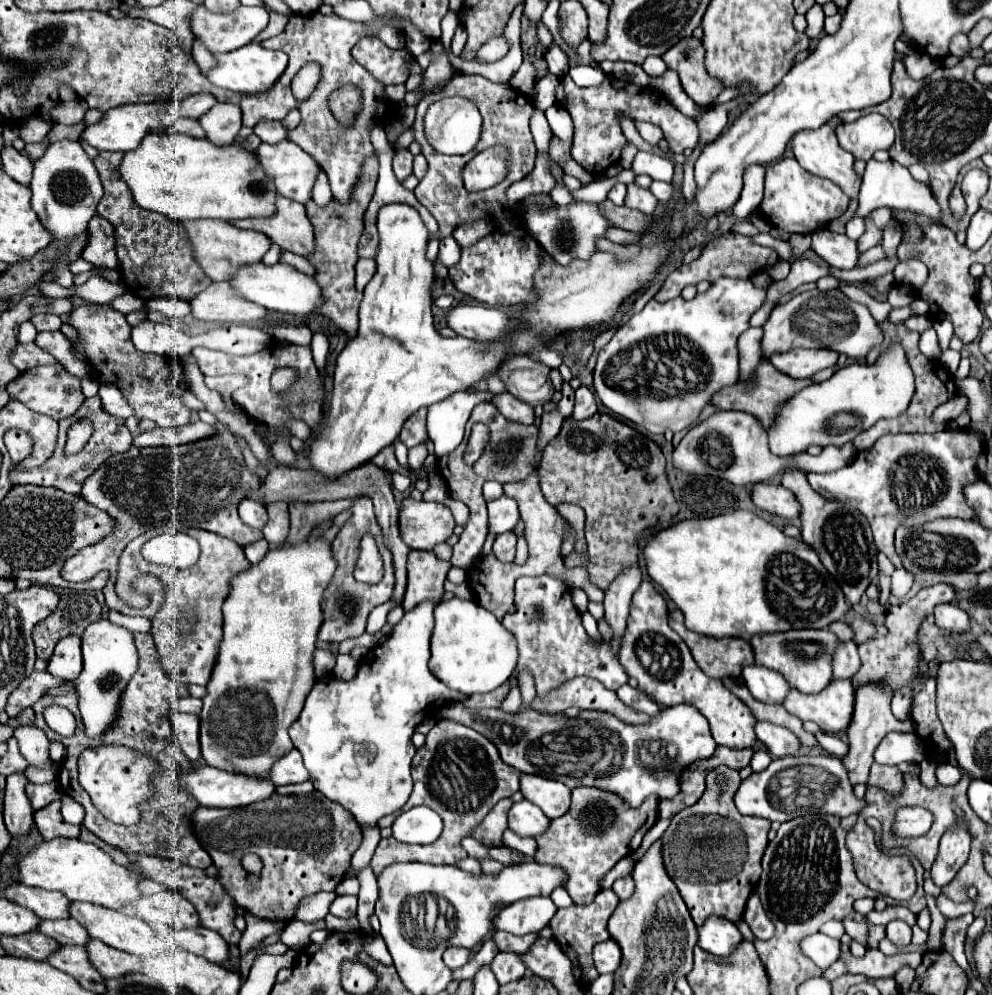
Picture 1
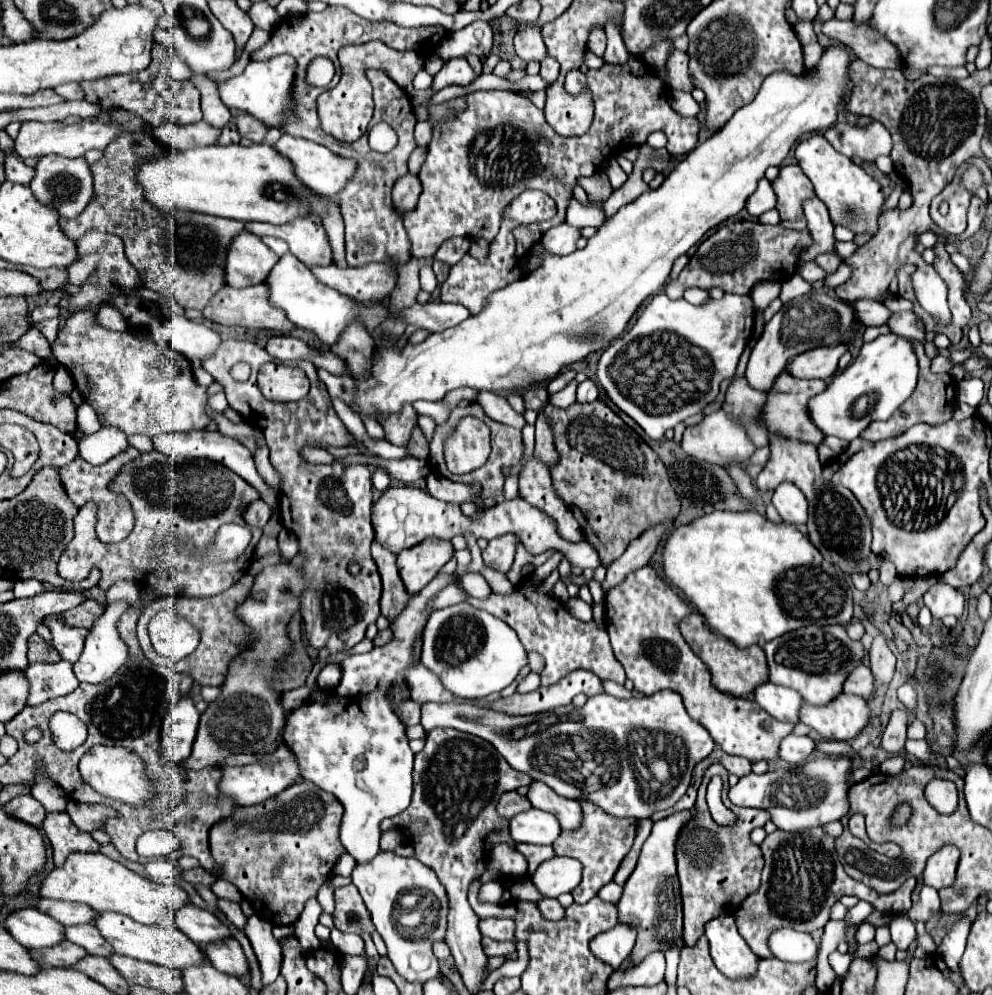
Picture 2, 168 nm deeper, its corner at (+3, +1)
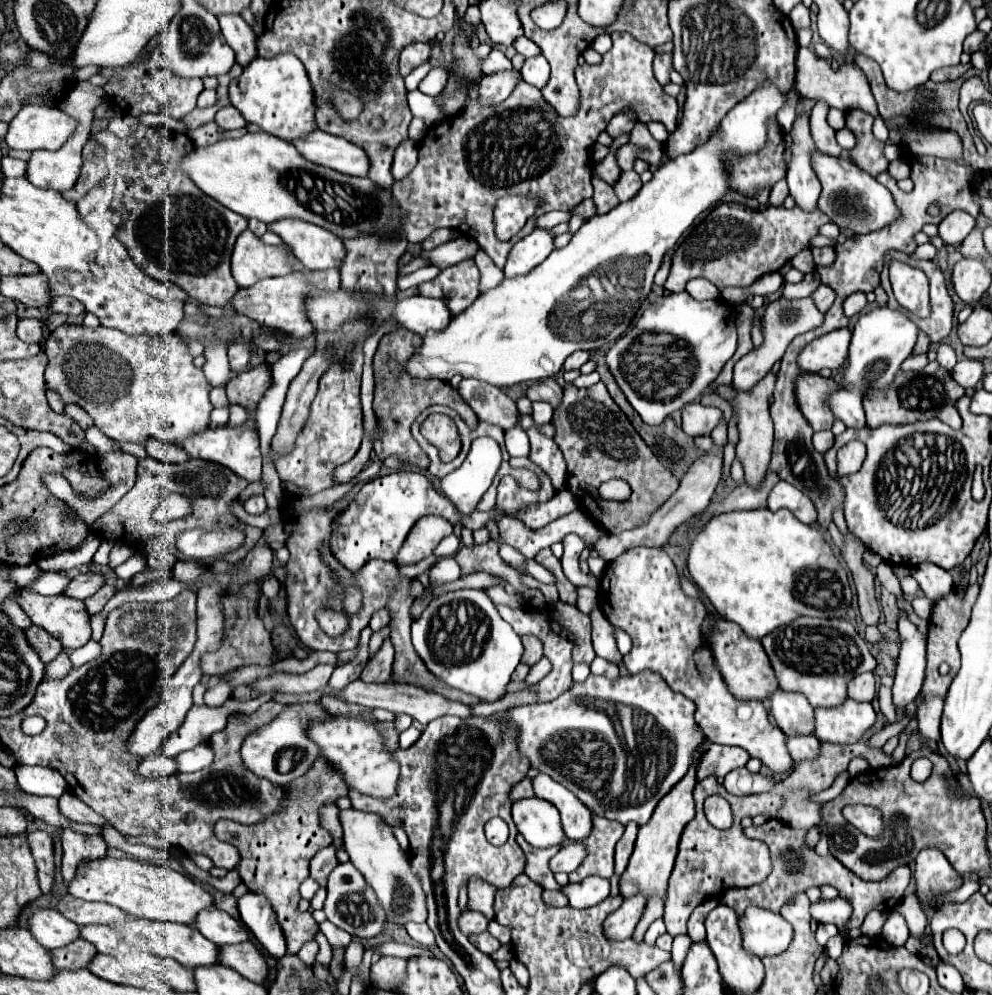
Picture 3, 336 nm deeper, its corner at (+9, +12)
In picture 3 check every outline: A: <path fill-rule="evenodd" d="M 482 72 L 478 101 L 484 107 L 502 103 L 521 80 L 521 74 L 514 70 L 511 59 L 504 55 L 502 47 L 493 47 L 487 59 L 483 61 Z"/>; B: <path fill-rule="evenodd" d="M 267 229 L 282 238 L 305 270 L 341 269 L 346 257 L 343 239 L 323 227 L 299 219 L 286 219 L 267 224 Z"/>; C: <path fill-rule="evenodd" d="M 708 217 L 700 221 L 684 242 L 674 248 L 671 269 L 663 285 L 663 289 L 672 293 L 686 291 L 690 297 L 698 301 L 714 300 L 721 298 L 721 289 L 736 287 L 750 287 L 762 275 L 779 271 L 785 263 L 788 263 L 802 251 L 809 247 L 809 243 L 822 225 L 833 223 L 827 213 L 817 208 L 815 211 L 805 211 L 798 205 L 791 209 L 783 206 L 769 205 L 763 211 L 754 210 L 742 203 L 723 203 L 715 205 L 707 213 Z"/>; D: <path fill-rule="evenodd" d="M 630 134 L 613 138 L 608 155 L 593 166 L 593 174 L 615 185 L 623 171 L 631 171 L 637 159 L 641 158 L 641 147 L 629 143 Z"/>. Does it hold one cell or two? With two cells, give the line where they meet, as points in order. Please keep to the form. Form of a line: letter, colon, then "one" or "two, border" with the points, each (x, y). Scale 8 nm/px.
A: two, border (513, 70), (498, 71), (483, 74)
B: one
C: two, border (685, 289), (685, 285), (693, 277), (702, 277), (707, 278), (720, 290)
D: two, border (628, 143), (622, 145), (615, 154), (617, 165), (622, 171)

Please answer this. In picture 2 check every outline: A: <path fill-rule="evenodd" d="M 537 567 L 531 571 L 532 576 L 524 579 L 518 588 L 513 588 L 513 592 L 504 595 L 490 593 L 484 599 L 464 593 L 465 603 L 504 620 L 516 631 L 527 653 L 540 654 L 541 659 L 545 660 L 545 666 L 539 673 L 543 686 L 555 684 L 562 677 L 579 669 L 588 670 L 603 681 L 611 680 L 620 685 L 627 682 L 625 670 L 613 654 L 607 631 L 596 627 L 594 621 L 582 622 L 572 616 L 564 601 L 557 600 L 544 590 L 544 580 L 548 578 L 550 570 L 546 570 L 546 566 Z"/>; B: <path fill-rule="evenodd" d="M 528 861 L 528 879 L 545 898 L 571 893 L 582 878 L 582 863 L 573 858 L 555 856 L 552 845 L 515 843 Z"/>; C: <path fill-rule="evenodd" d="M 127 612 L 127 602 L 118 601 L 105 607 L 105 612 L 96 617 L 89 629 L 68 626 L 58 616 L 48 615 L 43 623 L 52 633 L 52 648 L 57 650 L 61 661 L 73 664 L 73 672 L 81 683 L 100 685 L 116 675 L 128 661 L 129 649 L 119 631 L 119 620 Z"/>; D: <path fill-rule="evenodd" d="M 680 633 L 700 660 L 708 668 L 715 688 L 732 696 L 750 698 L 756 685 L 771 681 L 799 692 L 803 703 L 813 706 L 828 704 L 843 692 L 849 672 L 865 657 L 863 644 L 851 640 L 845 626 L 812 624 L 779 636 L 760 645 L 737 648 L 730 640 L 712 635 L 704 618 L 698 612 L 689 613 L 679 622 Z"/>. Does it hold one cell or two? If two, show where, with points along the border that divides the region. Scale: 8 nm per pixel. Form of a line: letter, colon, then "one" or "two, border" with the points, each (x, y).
A: one
B: two, border (554, 855), (545, 859), (528, 875)
C: two, border (87, 629), (79, 658), (73, 664)
D: two, border (762, 647), (766, 664), (769, 680)

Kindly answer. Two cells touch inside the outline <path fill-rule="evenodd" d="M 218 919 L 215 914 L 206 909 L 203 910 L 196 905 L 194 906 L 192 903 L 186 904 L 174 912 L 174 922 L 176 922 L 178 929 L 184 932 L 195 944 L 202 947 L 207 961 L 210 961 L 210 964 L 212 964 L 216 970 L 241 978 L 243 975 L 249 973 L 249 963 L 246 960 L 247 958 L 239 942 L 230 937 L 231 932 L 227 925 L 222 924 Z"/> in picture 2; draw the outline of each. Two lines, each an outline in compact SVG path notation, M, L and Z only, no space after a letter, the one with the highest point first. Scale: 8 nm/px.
M192 903L174 912L174 922L178 929L200 947L231 936L227 925L218 919L215 914Z
M232 937L205 944L202 950L207 961L220 972L239 978L249 973L249 963L244 951L239 942Z

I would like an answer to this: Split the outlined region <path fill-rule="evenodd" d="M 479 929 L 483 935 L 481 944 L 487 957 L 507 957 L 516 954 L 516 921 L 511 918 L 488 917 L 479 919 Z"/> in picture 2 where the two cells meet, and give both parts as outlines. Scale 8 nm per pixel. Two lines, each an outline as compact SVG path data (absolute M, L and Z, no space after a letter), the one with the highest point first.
M511 918L479 919L479 929L483 936L496 941L515 941L516 921Z
M483 936L481 940L484 955L487 957L507 957L509 954L516 954L515 941L496 941L493 938Z

